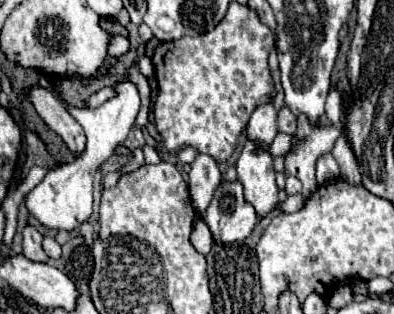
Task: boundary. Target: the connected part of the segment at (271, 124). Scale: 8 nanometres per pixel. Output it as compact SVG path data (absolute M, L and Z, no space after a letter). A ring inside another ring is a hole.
M273 104L257 106L247 124L247 138L251 142L257 142L255 152L259 152L263 146L269 146L275 136L277 136L277 110L273 108Z

